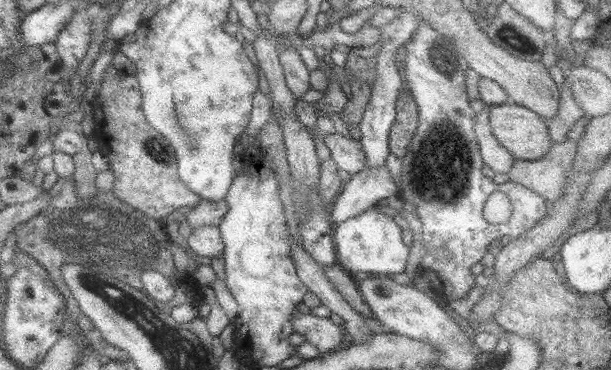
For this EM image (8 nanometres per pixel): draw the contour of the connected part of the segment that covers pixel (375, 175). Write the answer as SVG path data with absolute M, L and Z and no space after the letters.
M386 165L372 167L352 175L345 187L331 204L329 219L332 225L344 223L344 220L359 215L362 211L376 205L382 198L398 195L399 189Z

